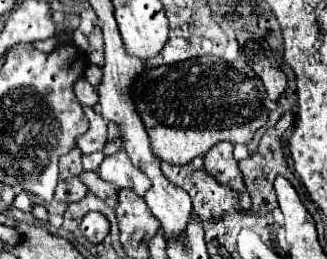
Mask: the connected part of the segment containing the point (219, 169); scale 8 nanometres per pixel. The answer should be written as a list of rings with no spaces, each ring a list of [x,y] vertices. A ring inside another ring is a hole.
[[[223,141],[223,143],[217,143],[211,151],[207,151],[203,155],[203,167],[209,175],[213,175],[221,185],[227,185],[235,191],[239,191],[241,195],[241,205],[245,209],[251,207],[251,199],[247,195],[247,189],[243,185],[243,179],[241,179],[241,171],[237,167],[237,161],[233,159],[233,145]]]

